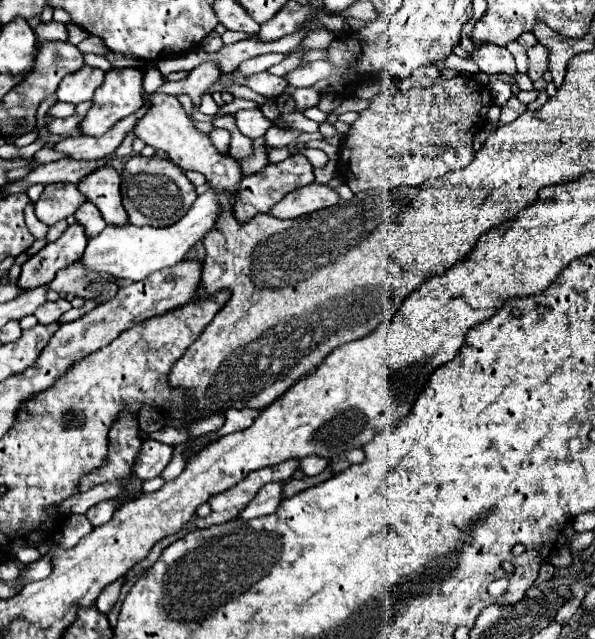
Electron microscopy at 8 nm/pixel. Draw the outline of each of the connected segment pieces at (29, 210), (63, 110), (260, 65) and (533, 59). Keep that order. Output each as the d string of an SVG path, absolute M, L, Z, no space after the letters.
M28 202L26 210L24 210L24 216L26 216L26 224L28 224L30 232L32 232L34 236L38 236L38 238L44 238L46 232L48 232L48 226L42 224L42 222L36 218L36 214L34 214L34 202Z
M56 102L48 112L54 118L68 118L68 116L74 116L76 114L76 106L74 104L68 104L68 102Z
M274 52L274 54L264 54L264 56L256 56L256 58L252 58L252 60L248 60L248 62L244 62L240 68L238 68L238 72L240 74L256 74L256 72L264 72L264 70L268 70L270 66L274 66L274 64L278 64L278 62L282 62L284 58L288 58L292 52L286 52L286 54L278 54L278 52Z
M536 44L534 48L530 48L528 50L528 62L530 62L528 76L532 82L536 82L548 70L548 48L544 48L542 44Z

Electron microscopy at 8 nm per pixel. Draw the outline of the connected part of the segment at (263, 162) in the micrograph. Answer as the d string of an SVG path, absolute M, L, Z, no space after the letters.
M256 138L252 140L252 148L254 152L246 158L240 158L240 168L242 168L242 176L250 176L254 172L264 170L264 166L268 166L268 152L266 152L266 140L264 138Z

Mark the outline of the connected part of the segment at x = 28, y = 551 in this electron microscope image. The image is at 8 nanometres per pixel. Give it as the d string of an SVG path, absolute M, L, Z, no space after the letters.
M16 548L12 554L14 554L14 558L18 558L24 564L30 564L40 558L40 552L36 548Z

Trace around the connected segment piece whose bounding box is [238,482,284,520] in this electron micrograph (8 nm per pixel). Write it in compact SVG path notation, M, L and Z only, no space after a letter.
M276 482L276 484L266 484L264 488L260 488L260 492L238 514L238 518L252 520L252 518L260 518L260 516L268 516L270 512L276 512L276 508L282 502L282 486L284 482Z

